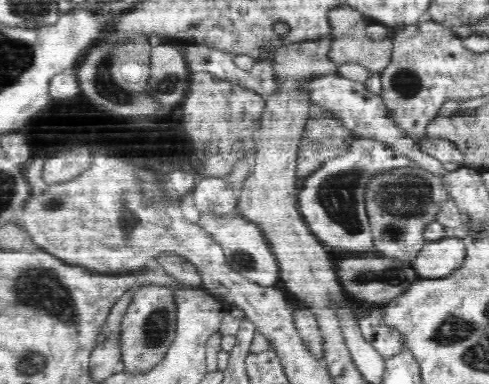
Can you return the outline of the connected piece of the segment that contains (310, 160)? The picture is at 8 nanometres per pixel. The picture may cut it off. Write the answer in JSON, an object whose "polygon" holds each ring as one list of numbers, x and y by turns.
{"polygon":[[316,105,310,106,308,120,297,148,297,175,311,175,328,159,344,153,354,139,354,135,336,119,332,119,328,111]]}

